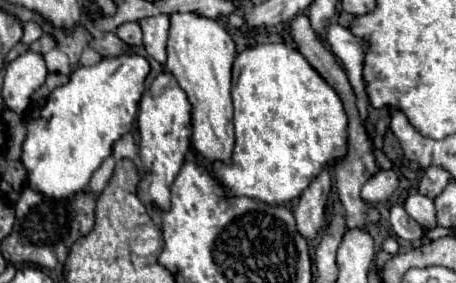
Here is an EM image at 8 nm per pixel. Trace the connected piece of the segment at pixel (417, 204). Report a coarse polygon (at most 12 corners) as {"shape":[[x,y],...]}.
{"shape":[[412,190],[406,212],[424,228],[438,226],[434,202]]}

